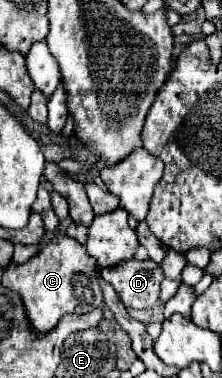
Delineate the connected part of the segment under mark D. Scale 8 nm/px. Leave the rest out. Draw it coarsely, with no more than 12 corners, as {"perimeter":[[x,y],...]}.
{"perimeter":[[151,259],[101,269],[127,309],[159,301],[165,275]]}

